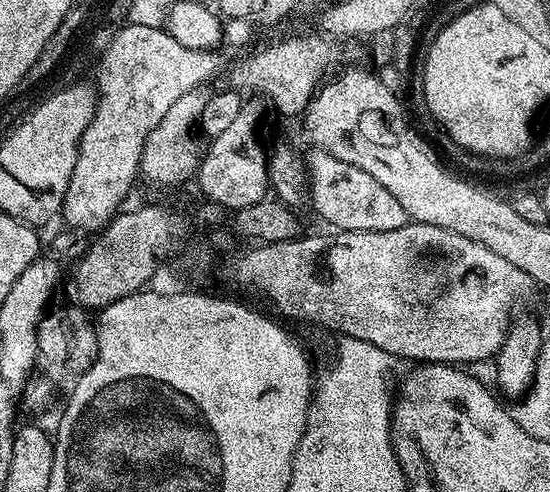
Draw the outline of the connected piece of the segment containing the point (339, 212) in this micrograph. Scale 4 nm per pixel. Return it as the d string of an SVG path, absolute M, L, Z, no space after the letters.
M319 149L309 150L309 155L306 155L306 170L308 173L308 185L306 188L307 194L310 196L310 203L312 199L312 207L325 219L328 223L333 223L333 228L341 231L385 231L386 229L402 229L404 223L409 222L406 209L402 209L402 205L398 205L398 200L391 195L390 189L386 189L383 185L378 185L378 181L374 181L374 177L370 177L370 173L366 173L362 169L358 169L358 165L350 165L346 161L338 161L338 157L334 157L330 153Z

